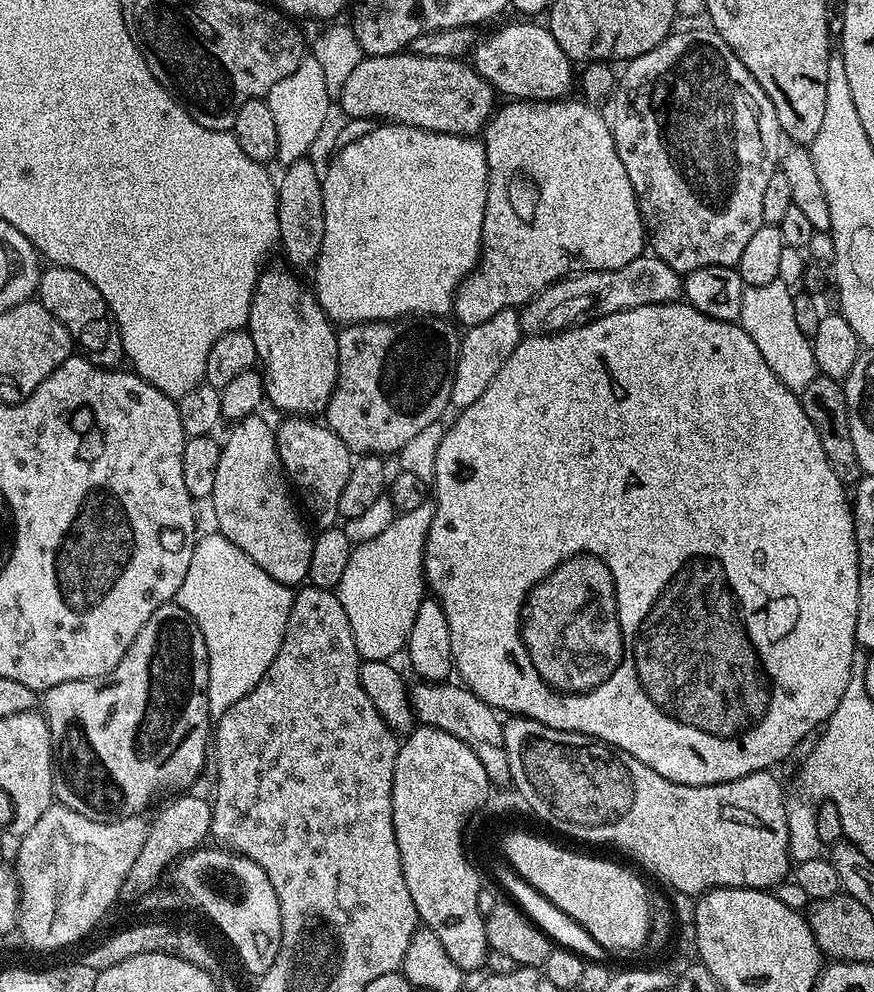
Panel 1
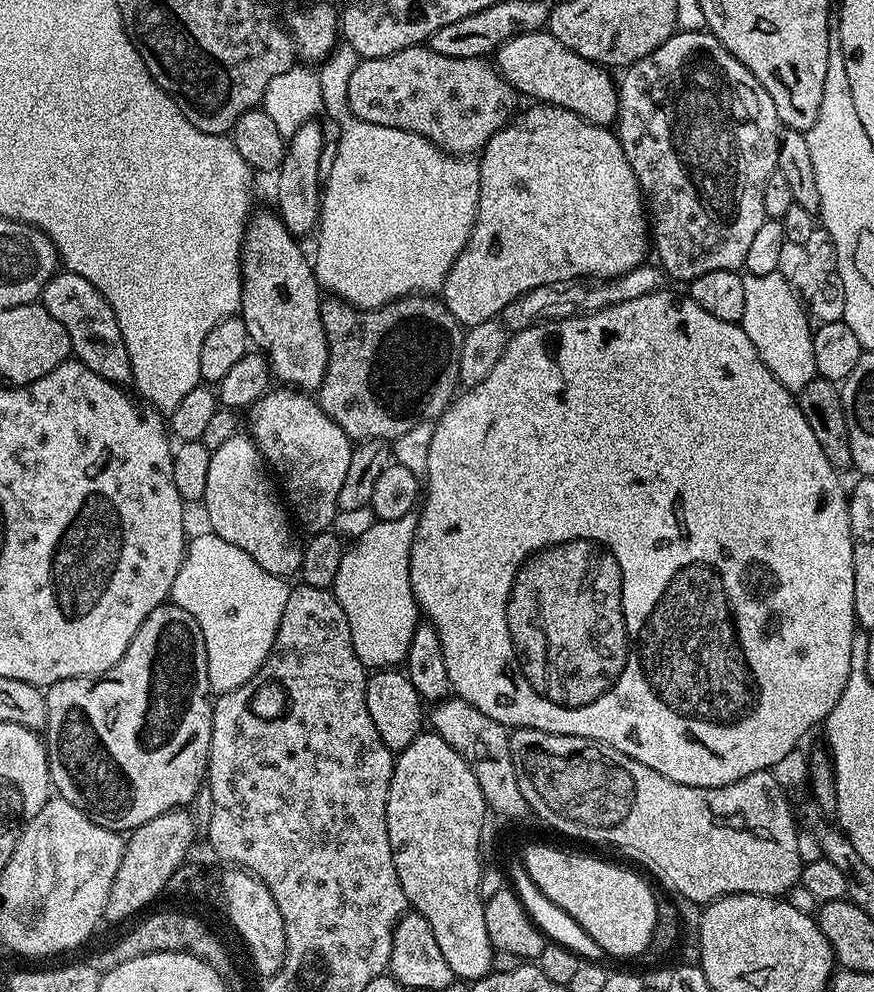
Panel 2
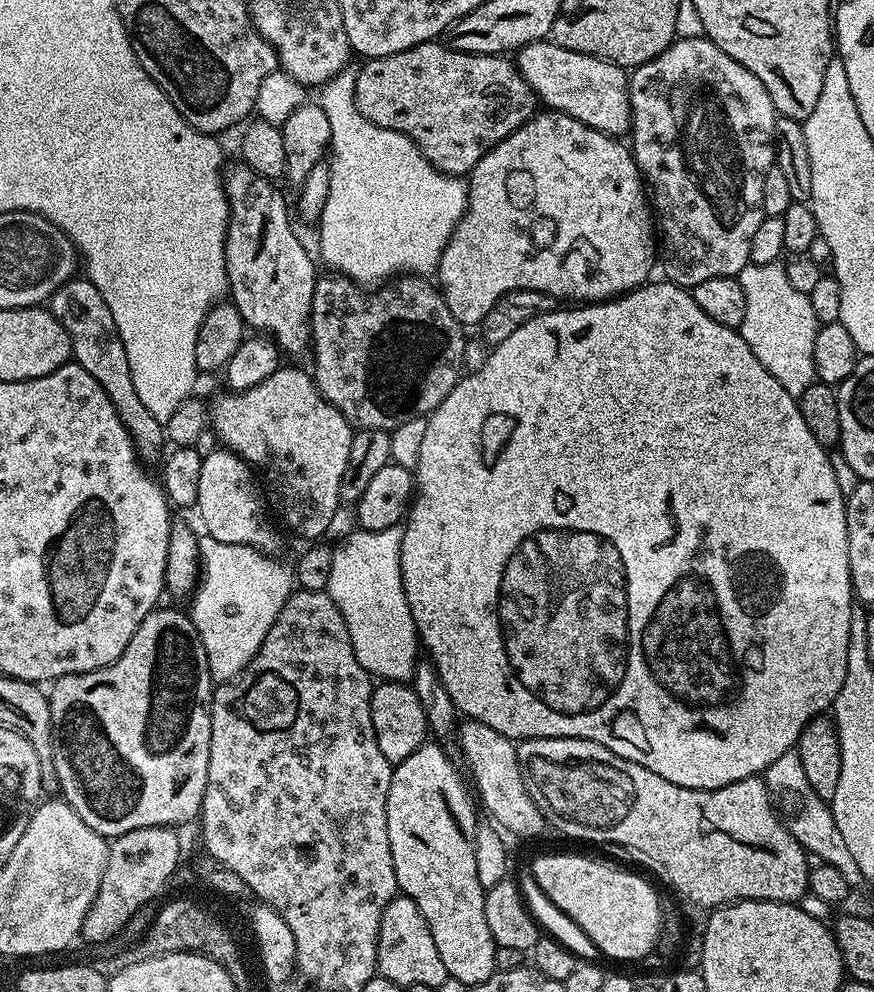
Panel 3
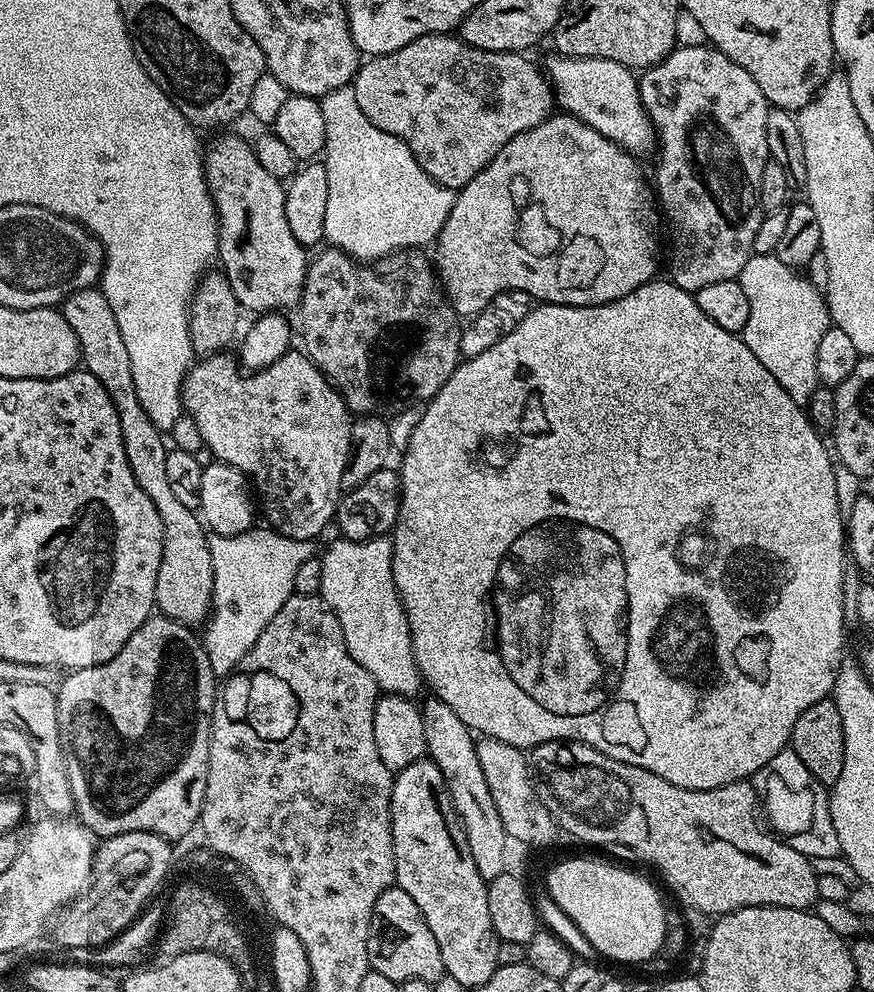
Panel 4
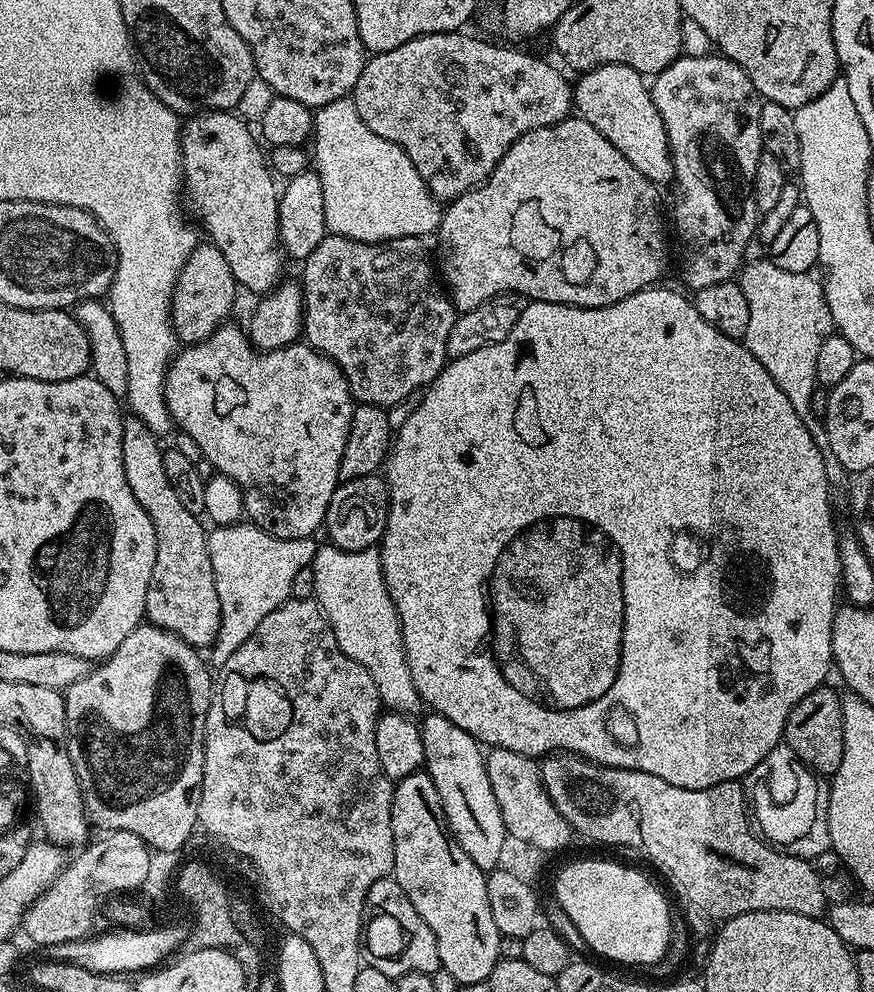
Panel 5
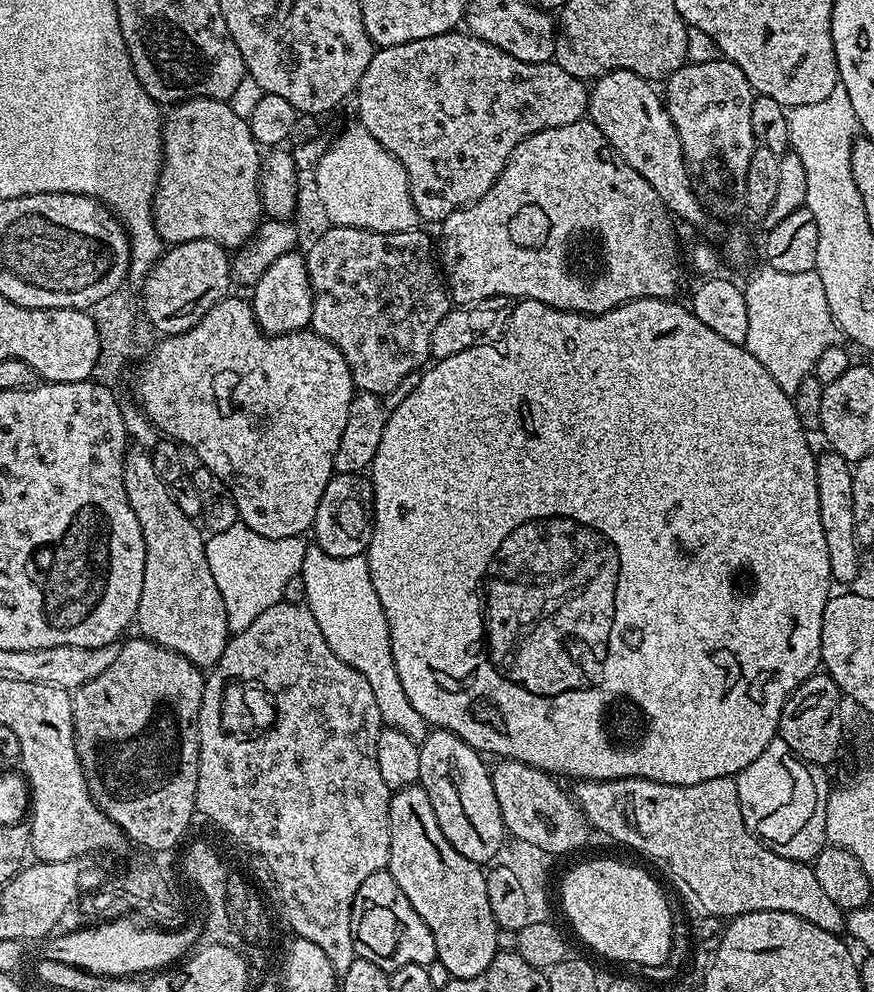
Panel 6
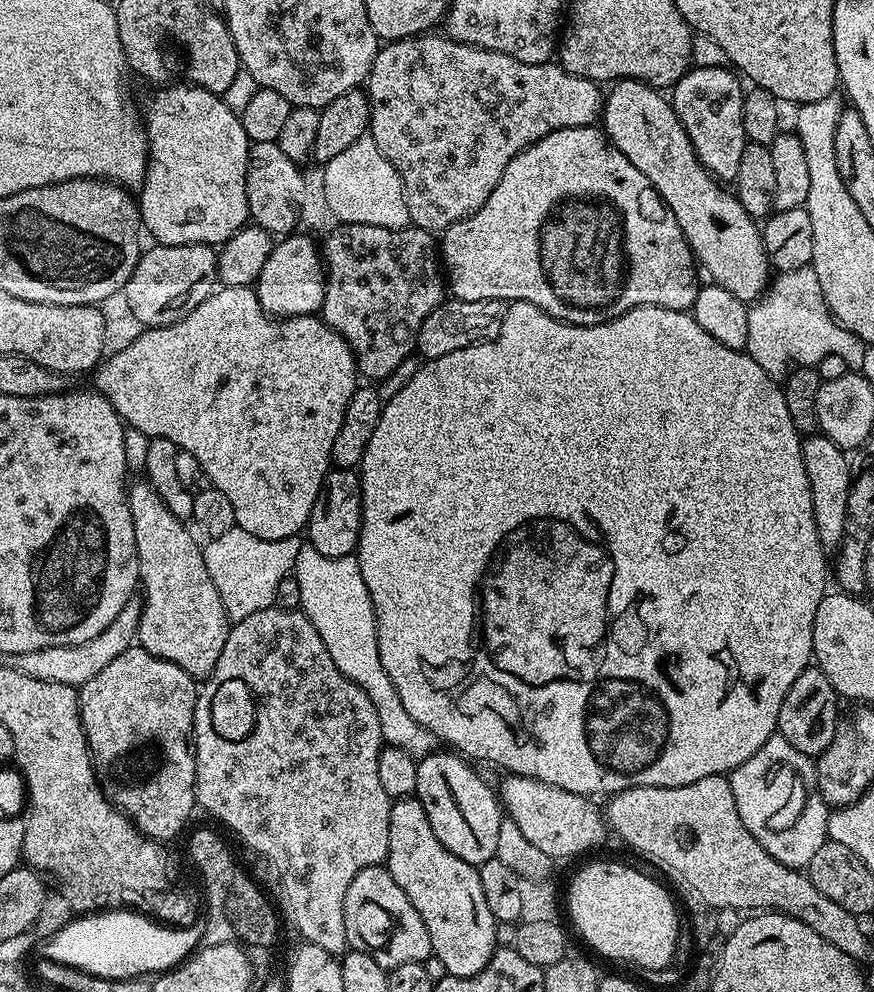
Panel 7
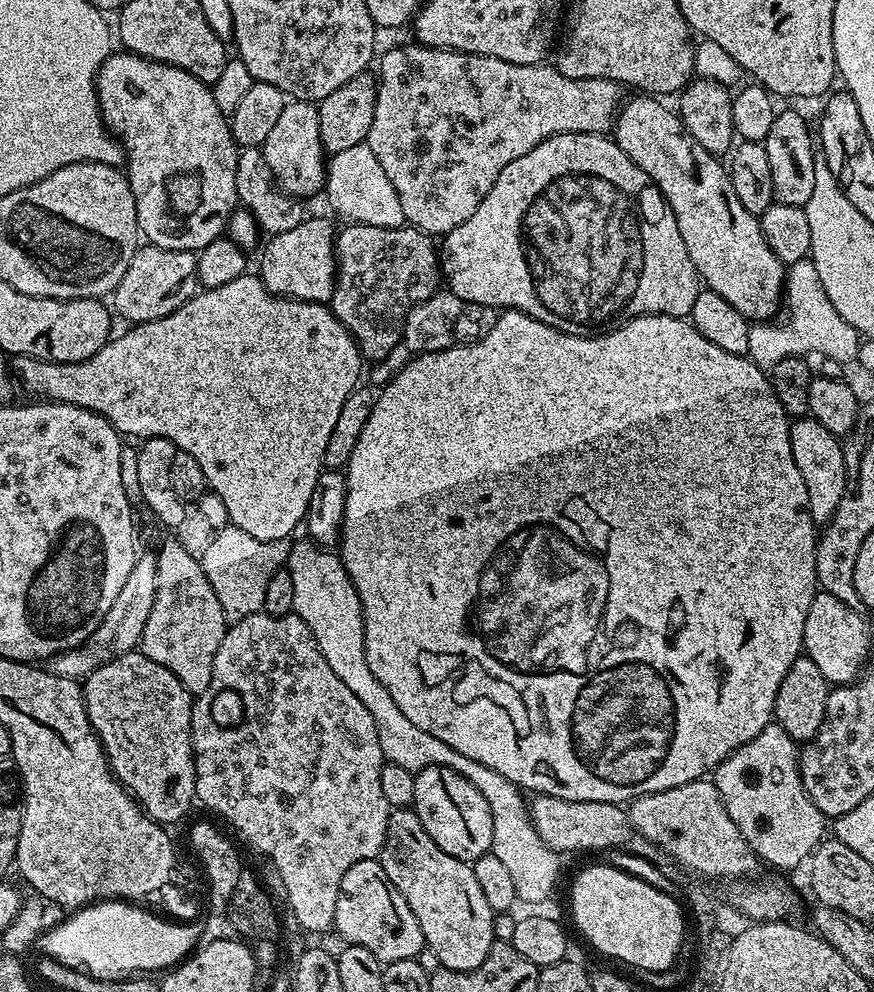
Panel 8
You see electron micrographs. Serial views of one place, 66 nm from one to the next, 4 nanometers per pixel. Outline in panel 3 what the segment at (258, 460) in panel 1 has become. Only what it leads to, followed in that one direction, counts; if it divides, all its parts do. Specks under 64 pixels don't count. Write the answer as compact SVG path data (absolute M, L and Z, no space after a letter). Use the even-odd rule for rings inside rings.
M225 448L217 449L203 455L201 477L198 478L196 510L199 510L206 526L205 533L218 542L230 545L248 544L266 554L275 553L278 534L268 520L251 465L235 452Z

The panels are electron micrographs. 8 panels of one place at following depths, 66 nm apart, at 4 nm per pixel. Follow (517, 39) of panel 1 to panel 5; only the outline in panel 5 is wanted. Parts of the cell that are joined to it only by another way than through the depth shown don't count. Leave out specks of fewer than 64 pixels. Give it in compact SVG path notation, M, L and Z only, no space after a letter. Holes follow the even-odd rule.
M603 64L592 68L574 84L574 108L579 119L590 122L645 178L657 186L671 185L672 153L668 151L668 135L654 106L650 84L638 70L621 64Z

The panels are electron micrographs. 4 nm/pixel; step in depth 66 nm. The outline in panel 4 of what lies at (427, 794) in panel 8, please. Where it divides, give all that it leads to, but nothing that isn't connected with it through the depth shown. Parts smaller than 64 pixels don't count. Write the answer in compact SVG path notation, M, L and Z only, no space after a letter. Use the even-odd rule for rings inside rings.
M433 696L421 701L422 726L425 727L427 755L442 770L448 782L449 796L461 818L464 833L470 846L471 857L478 866L484 880L490 881L504 872L503 845L506 838L505 827L498 817L498 810L490 795L490 788L483 777L481 760L477 756L475 737L465 726L458 714L446 702Z

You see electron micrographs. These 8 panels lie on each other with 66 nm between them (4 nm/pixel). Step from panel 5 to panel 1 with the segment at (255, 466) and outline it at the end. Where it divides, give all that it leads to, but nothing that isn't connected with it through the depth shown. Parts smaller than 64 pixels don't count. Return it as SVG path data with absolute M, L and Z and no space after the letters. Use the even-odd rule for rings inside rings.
M302 416L281 420L284 421L280 428L278 426L275 429L275 437L284 475L294 489L303 511L312 515L313 522L317 524L315 527L320 530L333 527L340 516L338 498L342 498L346 478L350 478L353 453L349 452L342 438L338 438L338 434L334 434L323 422Z

